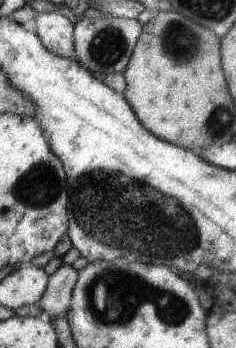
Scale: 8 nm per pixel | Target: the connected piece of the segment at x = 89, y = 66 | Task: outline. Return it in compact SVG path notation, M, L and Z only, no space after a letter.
M106 17L79 20L73 26L73 49L76 62L91 74L123 73L137 38L141 34L141 28L142 24L137 19Z

